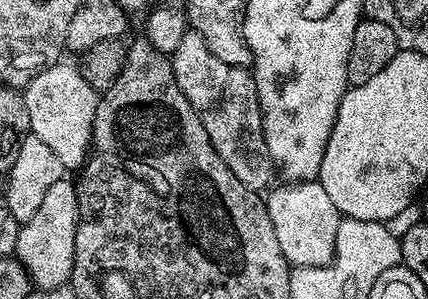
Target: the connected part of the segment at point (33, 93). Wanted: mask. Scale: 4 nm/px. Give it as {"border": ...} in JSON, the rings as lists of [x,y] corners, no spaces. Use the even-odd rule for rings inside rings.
{"border":[[[61,61],[39,71],[23,88],[22,94],[30,117],[29,132],[54,149],[54,157],[62,161],[65,172],[76,173],[83,168],[90,154],[98,93],[75,66],[67,67],[66,63]]]}

